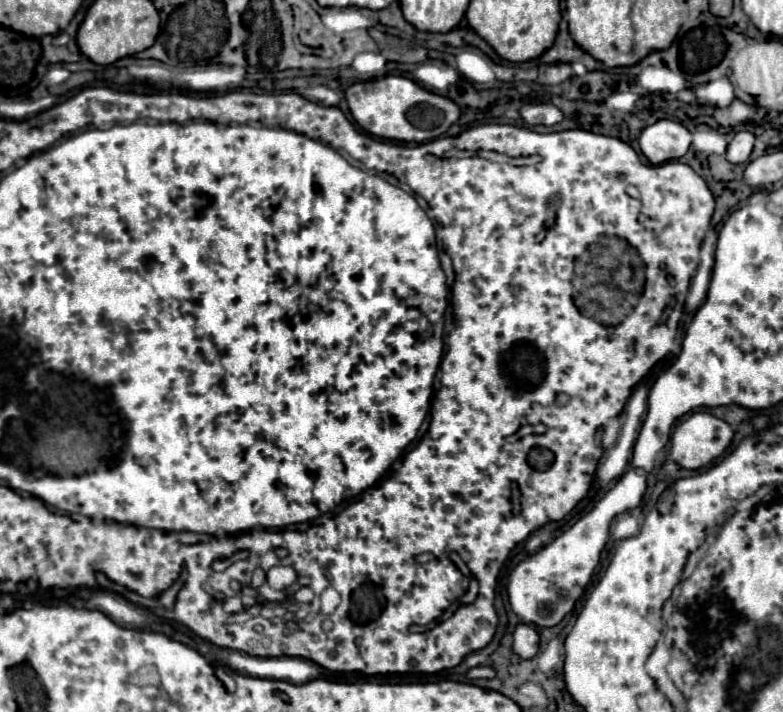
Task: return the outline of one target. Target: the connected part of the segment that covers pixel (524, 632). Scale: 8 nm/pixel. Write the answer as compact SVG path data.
M517 624L513 632L513 650L521 658L533 658L539 652L539 636L533 626Z

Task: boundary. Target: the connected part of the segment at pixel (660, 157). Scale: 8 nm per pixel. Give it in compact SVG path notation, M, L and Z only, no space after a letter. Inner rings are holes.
M659 120L639 136L639 148L651 164L681 158L691 146L691 132L673 120Z

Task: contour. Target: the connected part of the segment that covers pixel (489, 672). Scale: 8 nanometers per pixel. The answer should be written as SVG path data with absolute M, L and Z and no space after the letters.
M475 666L467 672L469 678L495 678L495 668L493 666Z

